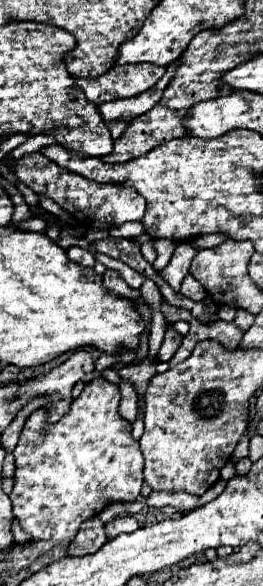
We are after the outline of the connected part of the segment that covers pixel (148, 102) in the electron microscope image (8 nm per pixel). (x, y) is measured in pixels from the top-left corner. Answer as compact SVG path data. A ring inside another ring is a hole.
M178 60L168 64L168 68L164 72L164 78L160 78L152 90L146 90L144 94L138 94L136 98L116 100L116 102L108 102L104 106L99 106L103 120L106 120L106 122L108 120L132 120L132 118L148 112L162 98L164 88L170 84L170 80L176 74L176 66L178 66Z

